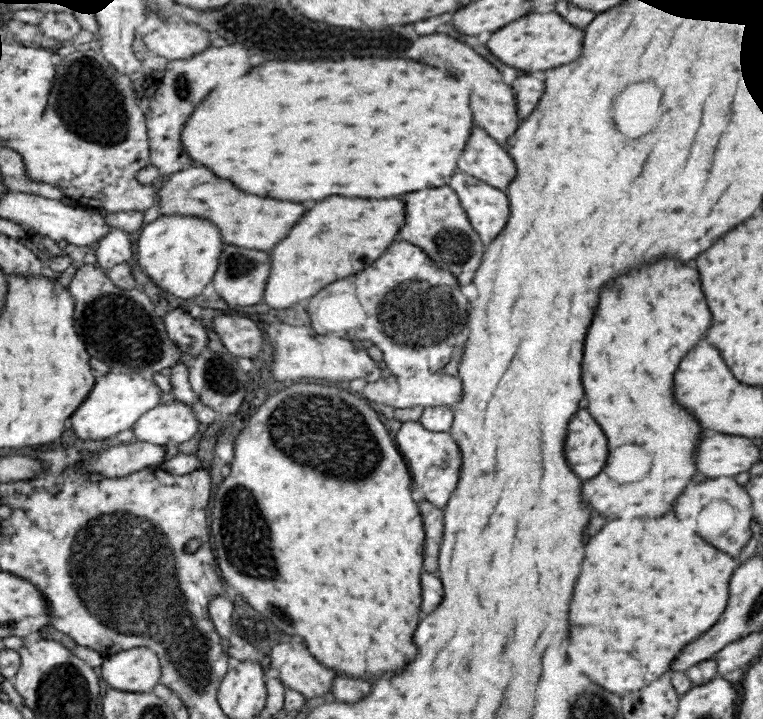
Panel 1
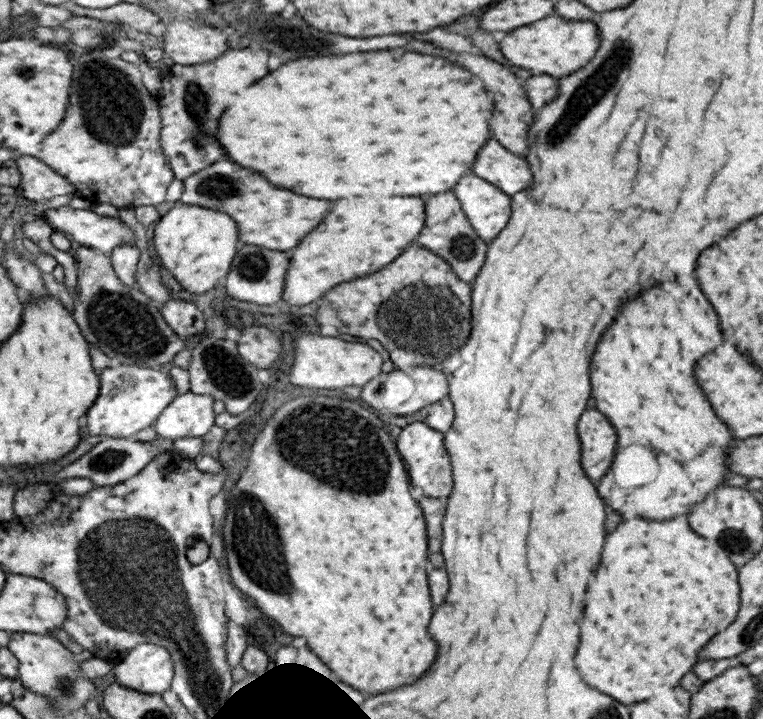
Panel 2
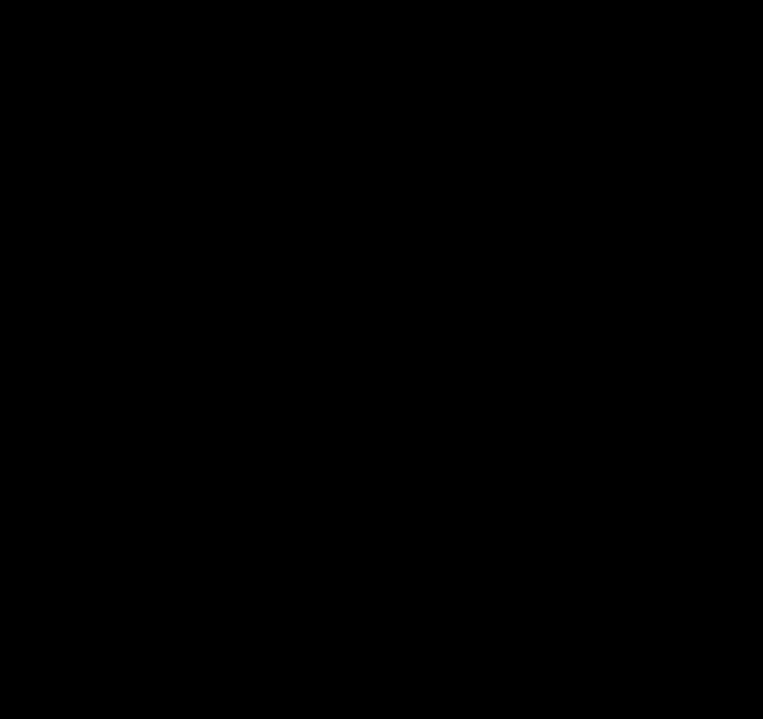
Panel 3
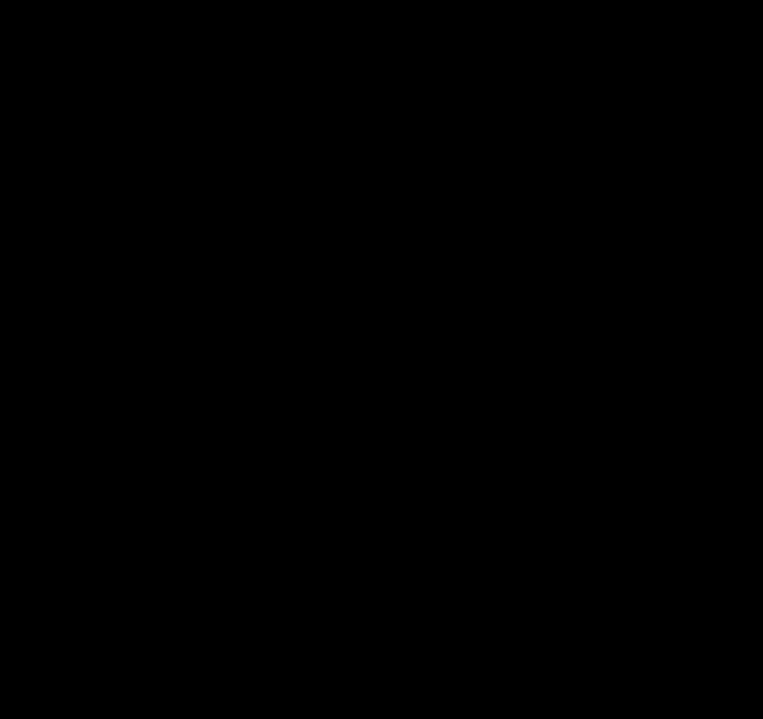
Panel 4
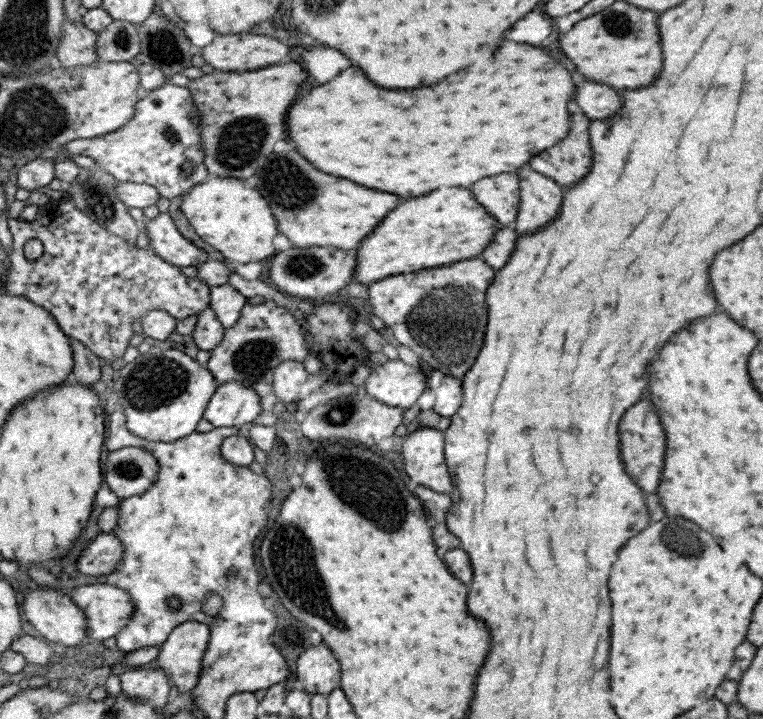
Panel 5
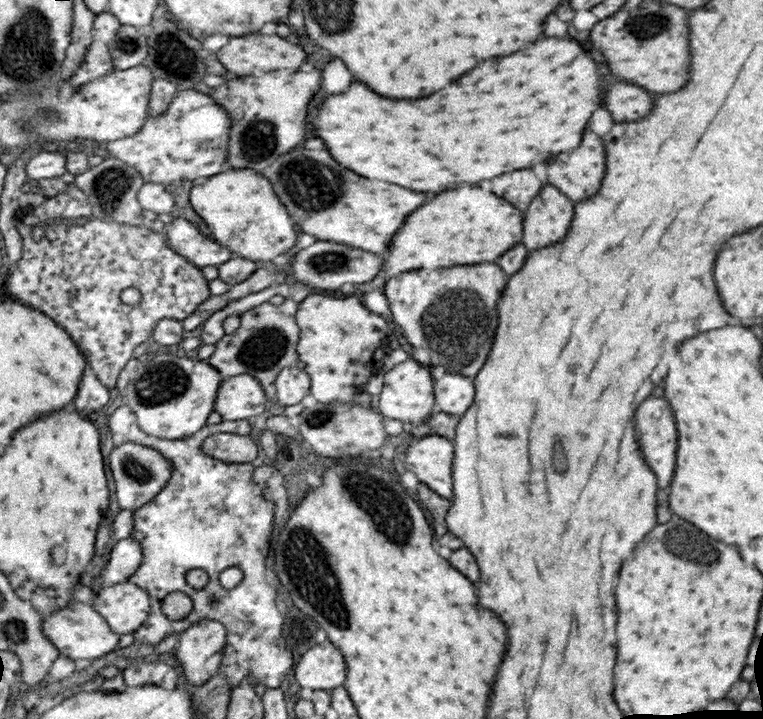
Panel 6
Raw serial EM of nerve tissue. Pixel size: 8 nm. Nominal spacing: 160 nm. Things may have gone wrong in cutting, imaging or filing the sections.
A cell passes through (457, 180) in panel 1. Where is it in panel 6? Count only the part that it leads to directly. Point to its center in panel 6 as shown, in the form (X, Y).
(518, 188)

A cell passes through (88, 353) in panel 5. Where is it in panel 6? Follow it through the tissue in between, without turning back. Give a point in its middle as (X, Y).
(92, 397)

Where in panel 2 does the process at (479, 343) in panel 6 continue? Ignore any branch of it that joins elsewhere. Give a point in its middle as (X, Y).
(417, 308)

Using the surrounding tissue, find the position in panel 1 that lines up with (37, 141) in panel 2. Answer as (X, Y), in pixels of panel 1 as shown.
(37, 141)

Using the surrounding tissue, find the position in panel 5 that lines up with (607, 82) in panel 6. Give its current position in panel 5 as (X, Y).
(602, 82)

